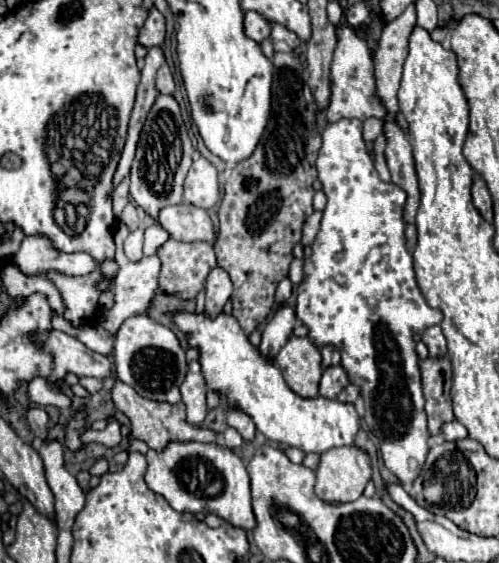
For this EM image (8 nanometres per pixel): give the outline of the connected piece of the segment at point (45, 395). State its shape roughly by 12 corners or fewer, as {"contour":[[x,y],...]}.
{"contour":[[33,378],[27,396],[39,406],[67,408],[69,396],[53,392],[49,382]]}

